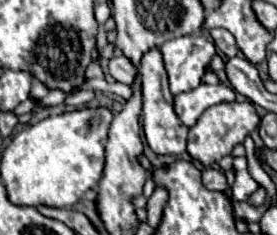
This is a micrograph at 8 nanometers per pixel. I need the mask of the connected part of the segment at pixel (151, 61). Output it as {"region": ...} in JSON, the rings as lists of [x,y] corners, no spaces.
{"region":[[[158,49],[148,51],[142,57],[140,63],[140,77],[142,77],[142,127],[144,127],[144,135],[146,141],[150,145],[150,149],[154,153],[160,155],[180,155],[186,151],[186,137],[188,137],[188,127],[182,125],[180,117],[174,113],[174,95],[168,89],[168,77],[166,77],[166,69],[162,63],[162,55]]]}

